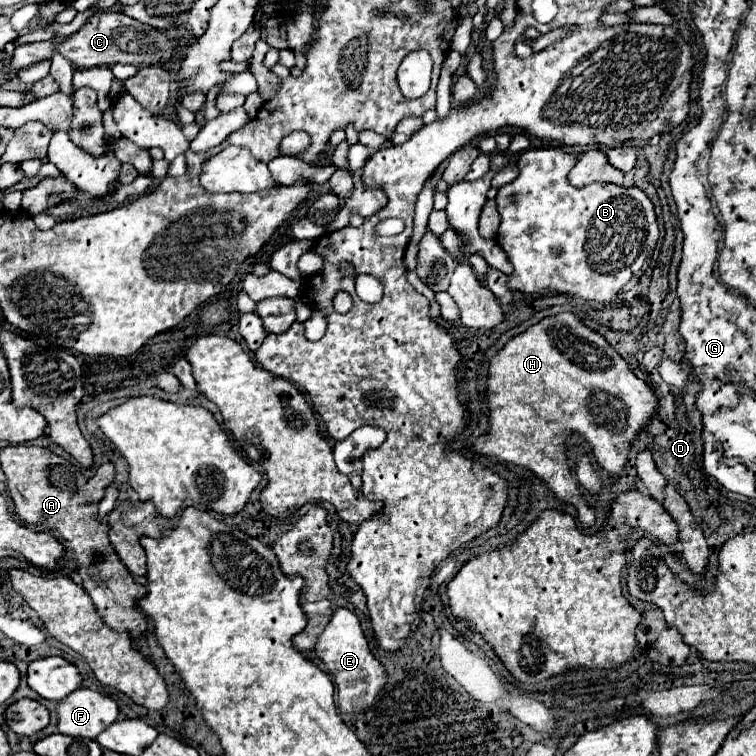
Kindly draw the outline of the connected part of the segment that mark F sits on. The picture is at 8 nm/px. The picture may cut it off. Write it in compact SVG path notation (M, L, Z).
M79 687L57 705L57 717L59 733L95 739L101 731L117 721L119 709L111 697Z

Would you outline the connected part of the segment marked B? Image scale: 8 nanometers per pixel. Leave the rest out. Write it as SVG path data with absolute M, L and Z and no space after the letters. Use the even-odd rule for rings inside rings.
M561 147L555 149L529 149L519 155L517 161L521 173L509 185L503 185L497 193L497 211L501 225L497 241L513 263L515 271L509 275L509 289L521 293L539 293L541 289L583 297L589 301L607 303L617 293L635 281L659 239L659 225L651 199L637 187L619 187L611 183L587 185L583 189L571 187L567 175L575 167L575 155L565 153ZM561 247L563 253L555 255L553 249Z

